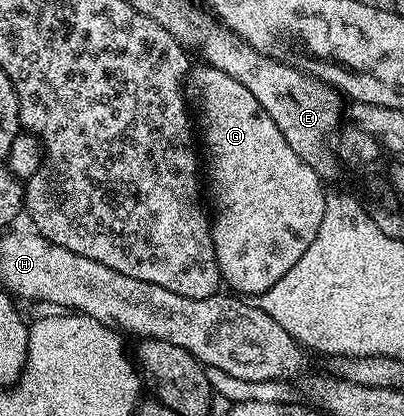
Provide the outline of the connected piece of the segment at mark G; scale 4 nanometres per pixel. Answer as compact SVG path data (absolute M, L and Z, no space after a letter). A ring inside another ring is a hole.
M199 64L199 67L192 69L188 73L185 83L185 97L199 114L203 114L197 118L197 126L203 129L203 142L201 138L201 146L207 149L207 158L205 154L205 182L211 185L211 194L209 190L209 206L213 211L213 221L211 224L211 235L213 236L213 248L217 252L217 264L219 265L219 277L224 283L227 282L232 291L239 296L257 296L261 292L265 292L269 288L273 288L273 284L277 284L277 280L281 280L281 276L285 276L285 272L289 272L289 268L293 268L293 264L297 264L297 260L305 254L305 248L309 248L317 234L317 228L321 226L321 216L325 216L325 200L327 194L323 190L323 182L319 179L320 171L314 166L310 166L305 160L301 160L301 156L297 156L297 152L293 152L293 148L289 148L289 144L285 141L285 136L281 136L281 128L277 128L277 124L273 124L273 120L269 117L269 112L265 112L265 108L261 108L261 104L257 104L257 99L253 97L253 92L249 92L249 88L245 88L245 84L237 84L237 80L233 80L233 76L225 76L225 72L221 72L217 68L206 64Z

